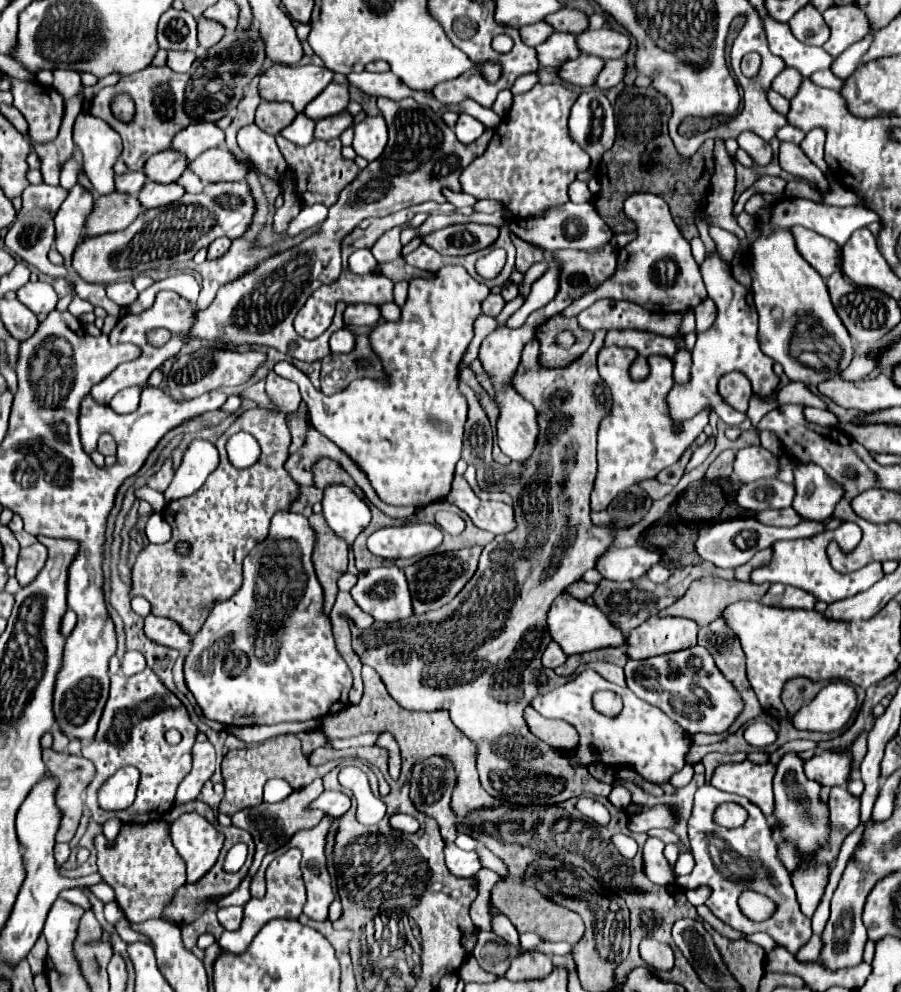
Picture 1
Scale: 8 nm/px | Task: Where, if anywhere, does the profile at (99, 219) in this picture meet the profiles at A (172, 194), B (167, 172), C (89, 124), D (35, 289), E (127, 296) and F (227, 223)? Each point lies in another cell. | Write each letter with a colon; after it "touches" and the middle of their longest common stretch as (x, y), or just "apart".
A: touches (140, 201)
B: apart
C: touches (106, 194)
D: apart
E: apart
F: touches (116, 230)

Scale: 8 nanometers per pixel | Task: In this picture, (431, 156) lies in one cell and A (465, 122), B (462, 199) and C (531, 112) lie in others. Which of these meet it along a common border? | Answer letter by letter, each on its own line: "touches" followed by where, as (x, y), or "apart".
A: touches (463, 141)
B: touches (452, 191)
C: touches (474, 159)

